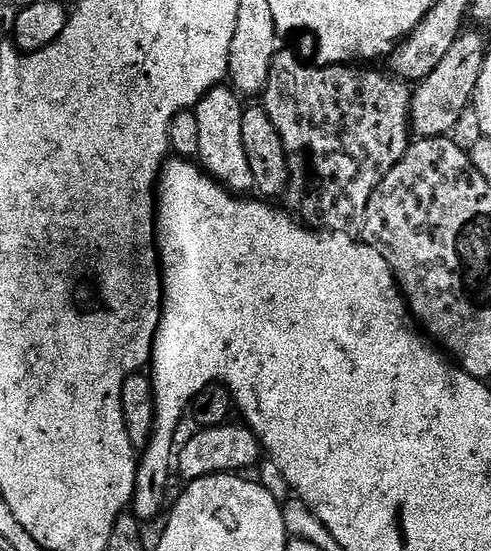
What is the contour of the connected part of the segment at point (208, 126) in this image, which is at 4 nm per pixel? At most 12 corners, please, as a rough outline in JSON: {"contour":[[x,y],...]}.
{"contour":[[229,89],[195,108],[200,166],[233,193],[254,190],[242,108]]}

